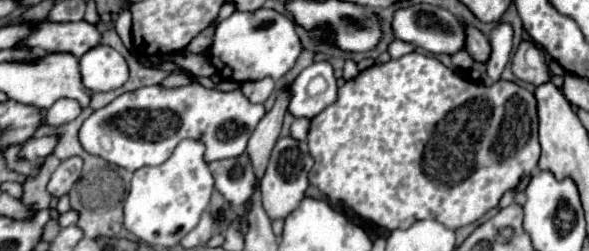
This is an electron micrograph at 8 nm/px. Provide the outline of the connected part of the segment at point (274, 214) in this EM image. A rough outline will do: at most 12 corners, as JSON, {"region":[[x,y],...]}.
{"region":[[305,141],[275,143],[261,179],[269,219],[305,199],[313,161]]}

